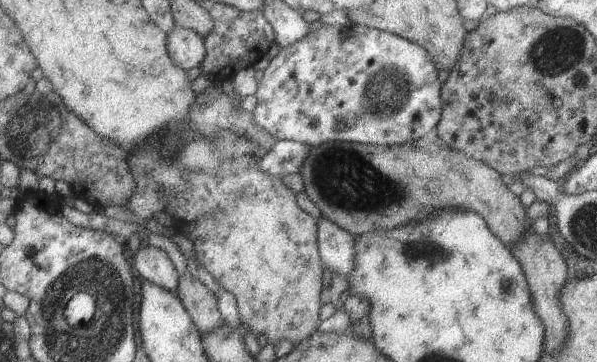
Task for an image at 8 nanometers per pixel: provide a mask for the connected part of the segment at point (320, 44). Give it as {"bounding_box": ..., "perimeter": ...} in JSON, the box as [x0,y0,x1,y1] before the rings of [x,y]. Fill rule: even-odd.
{"bounding_box":[253,23,441,146],"perimeter":[[[350,23],[345,26],[333,26],[324,24],[321,28],[309,31],[303,39],[283,47],[275,56],[264,71],[264,76],[258,84],[254,93],[257,104],[253,111],[254,121],[263,130],[270,133],[276,140],[291,140],[305,145],[315,146],[329,142],[357,142],[365,145],[405,145],[425,137],[441,119],[441,83],[439,83],[439,70],[433,58],[419,45],[399,35],[387,31],[379,31],[376,28],[369,28],[359,24]]]}

